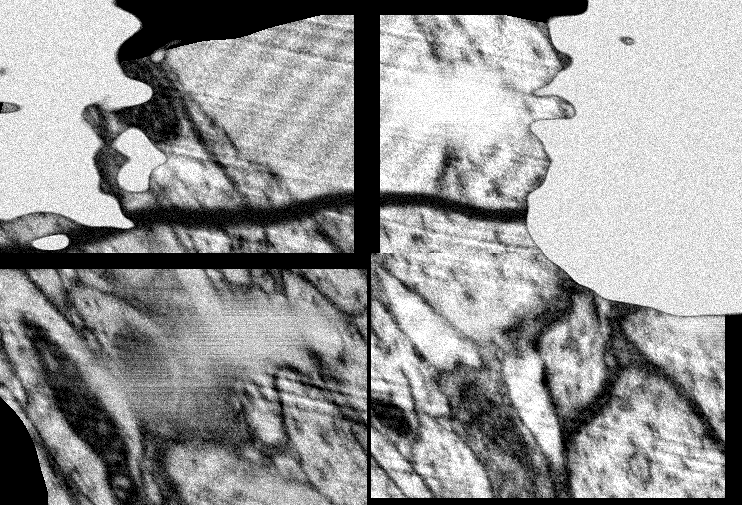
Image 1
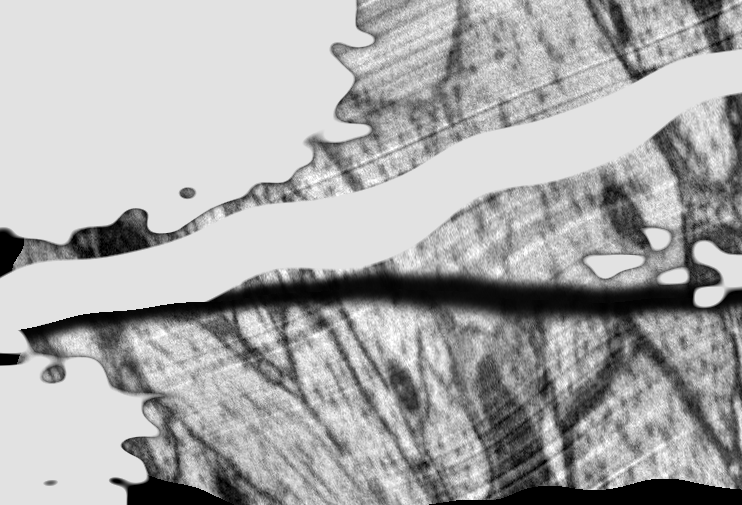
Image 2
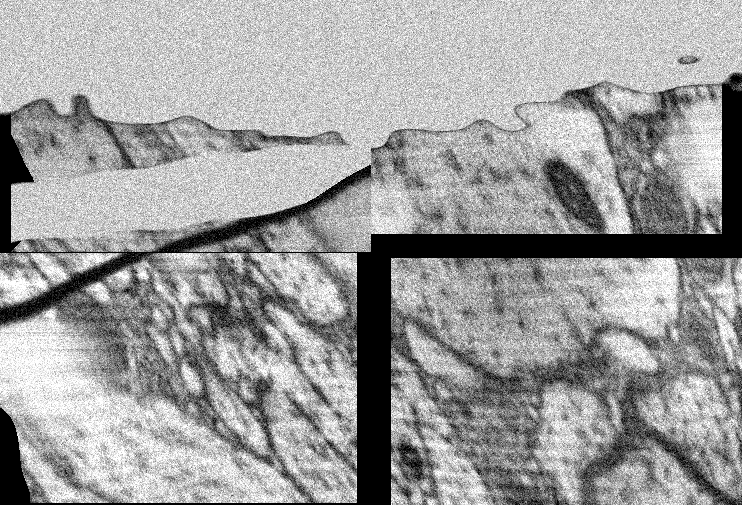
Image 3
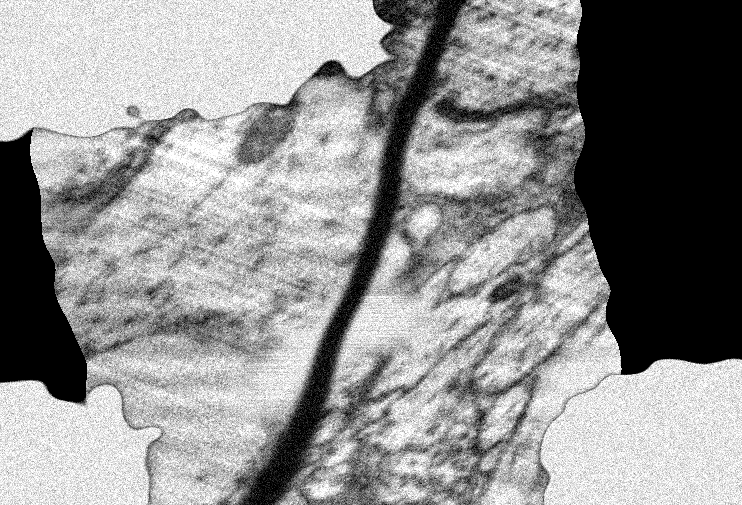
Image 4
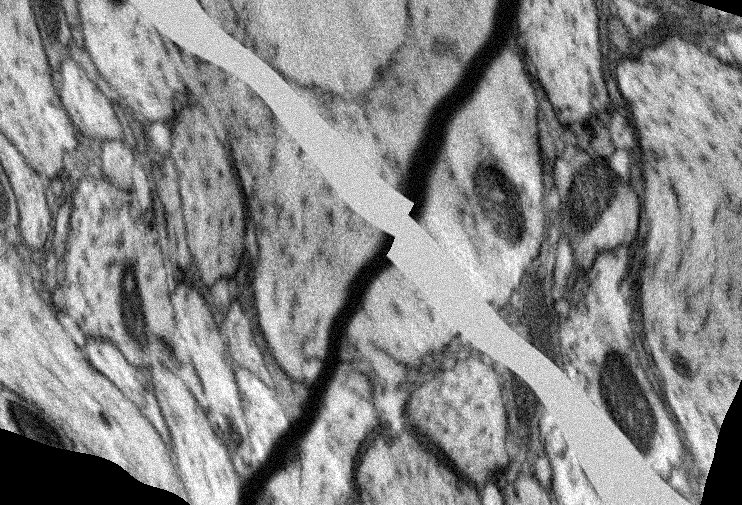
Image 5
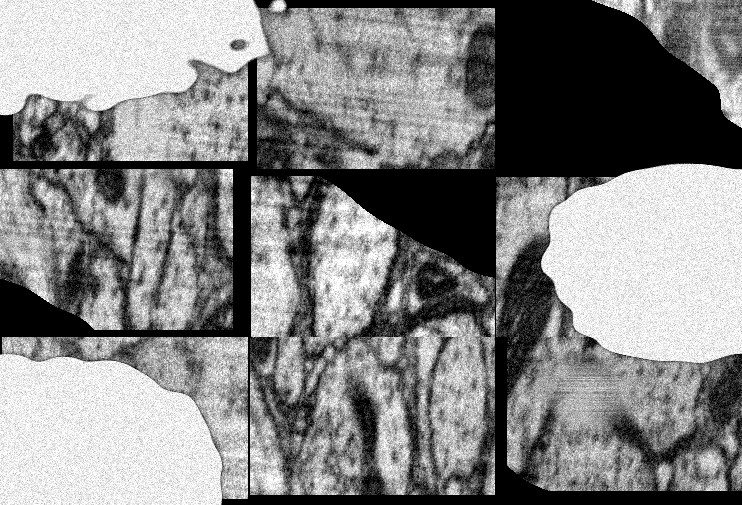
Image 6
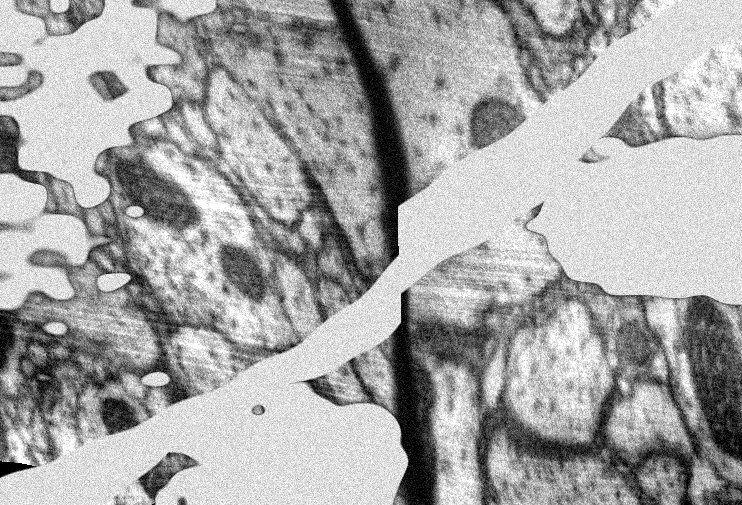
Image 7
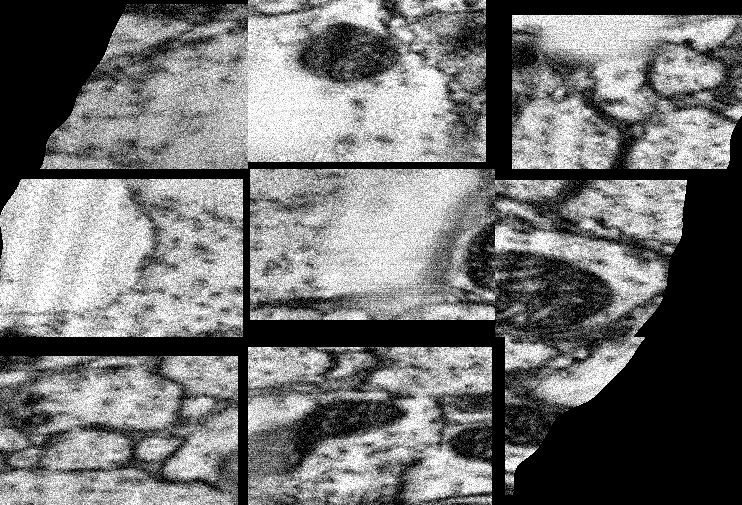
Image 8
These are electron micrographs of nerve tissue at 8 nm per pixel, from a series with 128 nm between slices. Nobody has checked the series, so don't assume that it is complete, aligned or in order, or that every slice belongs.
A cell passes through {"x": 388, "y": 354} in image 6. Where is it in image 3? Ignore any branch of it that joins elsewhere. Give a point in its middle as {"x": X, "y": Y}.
{"x": 211, "y": 286}

